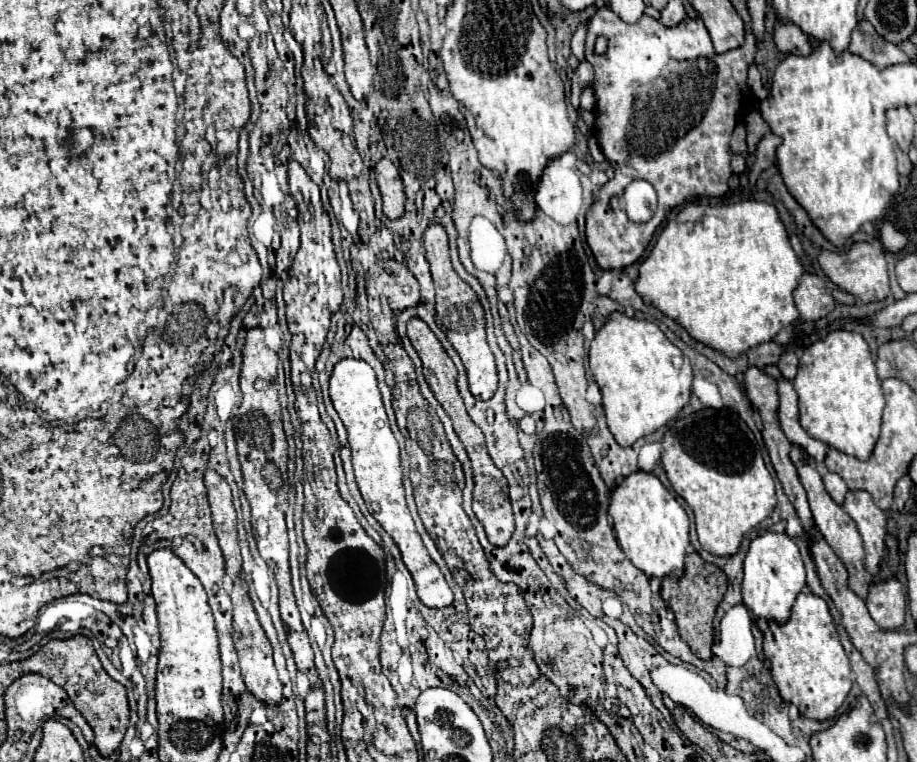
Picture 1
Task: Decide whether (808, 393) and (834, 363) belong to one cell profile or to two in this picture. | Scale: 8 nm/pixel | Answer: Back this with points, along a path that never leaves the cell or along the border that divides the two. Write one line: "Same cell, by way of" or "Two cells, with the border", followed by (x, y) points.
Same cell, by way of (815, 374)

